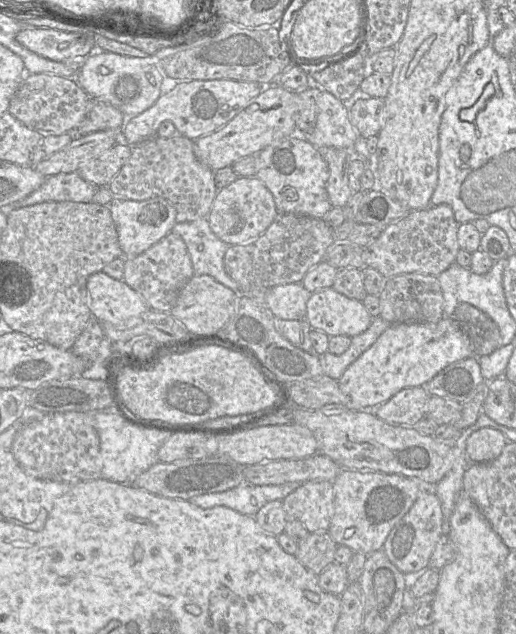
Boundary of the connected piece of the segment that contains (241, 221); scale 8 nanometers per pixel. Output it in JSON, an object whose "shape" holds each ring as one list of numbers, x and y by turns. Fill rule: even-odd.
{"shape":[[256,176,238,177,236,181,219,189,207,216,212,232,229,245,251,241,272,224,278,210,271,191]]}

